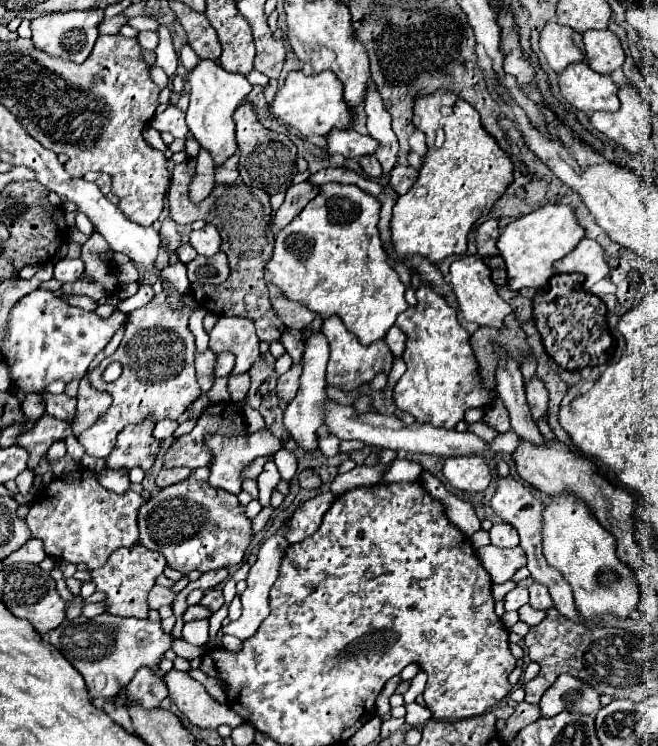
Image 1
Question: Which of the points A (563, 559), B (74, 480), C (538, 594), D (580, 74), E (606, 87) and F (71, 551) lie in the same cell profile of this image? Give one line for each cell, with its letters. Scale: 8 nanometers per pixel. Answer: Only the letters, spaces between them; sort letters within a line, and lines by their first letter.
A
B F
C
D E

